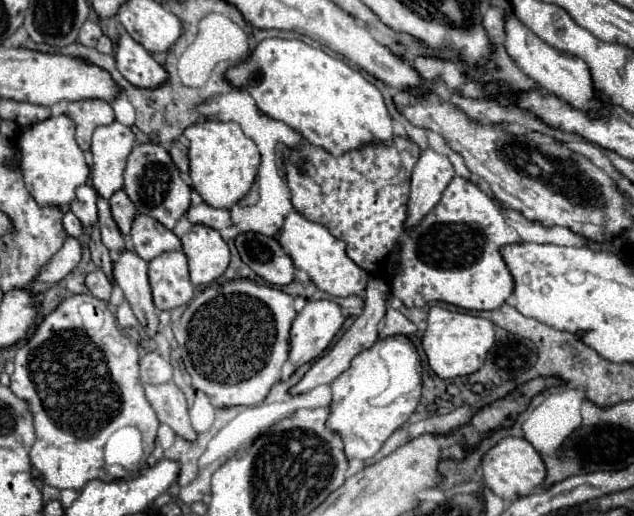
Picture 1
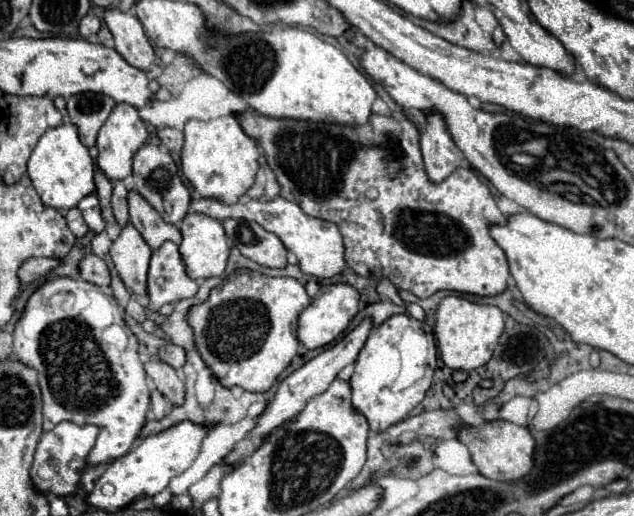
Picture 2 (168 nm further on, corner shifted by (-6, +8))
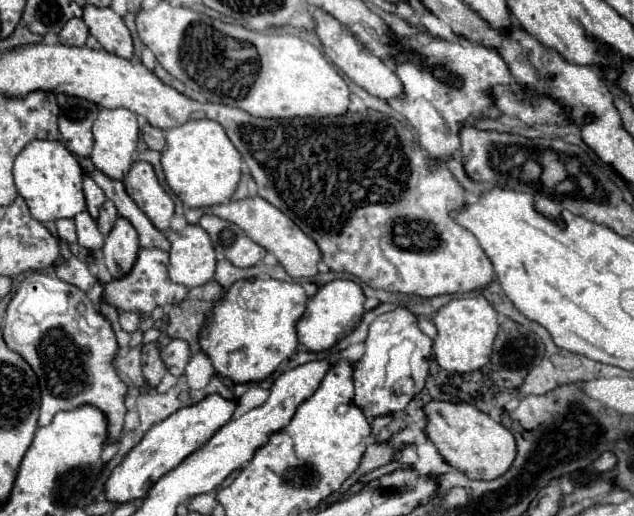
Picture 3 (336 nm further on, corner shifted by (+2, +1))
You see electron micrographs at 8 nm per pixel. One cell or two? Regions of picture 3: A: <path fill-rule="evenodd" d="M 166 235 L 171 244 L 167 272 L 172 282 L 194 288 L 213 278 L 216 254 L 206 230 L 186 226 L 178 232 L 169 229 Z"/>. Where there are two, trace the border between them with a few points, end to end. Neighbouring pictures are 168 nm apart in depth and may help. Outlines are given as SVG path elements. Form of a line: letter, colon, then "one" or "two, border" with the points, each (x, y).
A: one

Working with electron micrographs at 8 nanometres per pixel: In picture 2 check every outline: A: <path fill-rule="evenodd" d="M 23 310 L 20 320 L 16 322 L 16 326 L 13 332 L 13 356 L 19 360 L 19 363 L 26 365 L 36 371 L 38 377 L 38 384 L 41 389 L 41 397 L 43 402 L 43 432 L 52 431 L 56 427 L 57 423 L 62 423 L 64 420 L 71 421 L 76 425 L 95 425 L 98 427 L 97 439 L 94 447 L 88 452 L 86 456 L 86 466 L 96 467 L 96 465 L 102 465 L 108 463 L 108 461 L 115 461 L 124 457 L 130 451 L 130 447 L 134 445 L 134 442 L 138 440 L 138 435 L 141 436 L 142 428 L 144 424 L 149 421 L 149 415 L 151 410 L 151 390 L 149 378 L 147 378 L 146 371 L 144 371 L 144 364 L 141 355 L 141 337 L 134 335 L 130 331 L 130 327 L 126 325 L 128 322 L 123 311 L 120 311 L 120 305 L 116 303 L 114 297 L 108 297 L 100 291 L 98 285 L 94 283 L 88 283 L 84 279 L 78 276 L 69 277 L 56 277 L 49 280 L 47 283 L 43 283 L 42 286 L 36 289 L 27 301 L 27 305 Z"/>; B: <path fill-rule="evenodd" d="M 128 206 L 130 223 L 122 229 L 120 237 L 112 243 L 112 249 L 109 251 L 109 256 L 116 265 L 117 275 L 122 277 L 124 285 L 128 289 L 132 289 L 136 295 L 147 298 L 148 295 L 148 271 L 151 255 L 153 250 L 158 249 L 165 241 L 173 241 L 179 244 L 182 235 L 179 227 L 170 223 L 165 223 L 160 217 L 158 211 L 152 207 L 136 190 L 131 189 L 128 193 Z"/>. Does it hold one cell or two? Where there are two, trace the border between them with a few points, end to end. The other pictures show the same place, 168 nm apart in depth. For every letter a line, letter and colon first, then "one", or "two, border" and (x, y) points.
A: one
B: two, border (130, 222), (141, 236), (152, 250)

